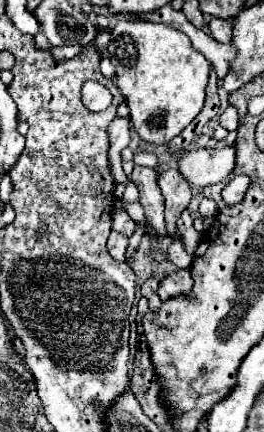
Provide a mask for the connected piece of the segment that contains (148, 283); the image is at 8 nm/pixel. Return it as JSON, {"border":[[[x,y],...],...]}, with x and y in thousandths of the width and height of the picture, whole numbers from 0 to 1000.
{"border":[[[557,644],[542,657],[534,657],[534,681],[564,694],[564,722],[580,727],[587,718],[610,711],[614,697],[602,694],[602,681],[595,681],[595,667],[602,667],[602,648],[595,644]]]}

